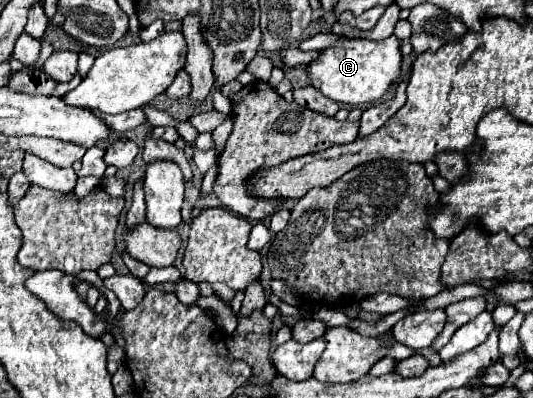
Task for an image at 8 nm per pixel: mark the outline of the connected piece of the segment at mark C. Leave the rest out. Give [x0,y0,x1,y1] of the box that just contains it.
[307,35,401,105]

